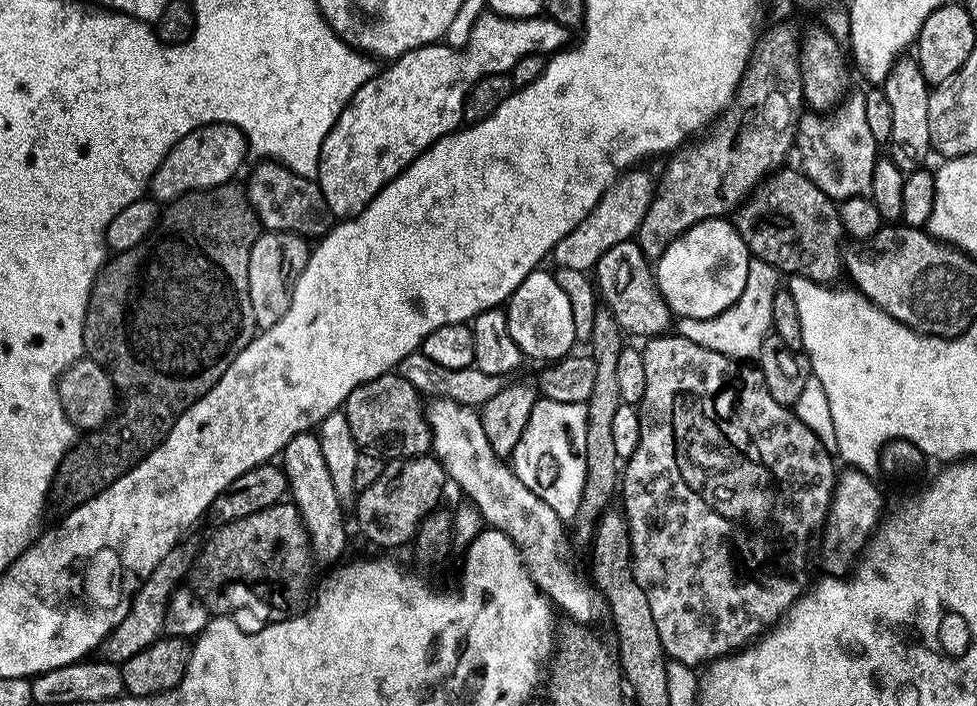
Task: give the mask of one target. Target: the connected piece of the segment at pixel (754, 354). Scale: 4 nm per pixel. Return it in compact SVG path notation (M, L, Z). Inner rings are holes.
M753 258L750 262L750 278L746 278L746 290L742 290L742 298L730 306L718 318L709 320L681 319L678 324L679 335L690 342L698 342L706 350L714 350L714 354L729 356L732 360L752 362L759 357L762 346L768 341L773 331L775 296L782 290L782 274L774 266Z

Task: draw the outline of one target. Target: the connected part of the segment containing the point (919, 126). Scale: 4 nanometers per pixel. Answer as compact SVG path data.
M901 58L890 70L886 82L882 85L884 100L888 103L887 115L893 122L890 141L890 158L905 174L921 169L928 156L932 154L930 142L930 98L932 88L920 69L920 61L915 58Z

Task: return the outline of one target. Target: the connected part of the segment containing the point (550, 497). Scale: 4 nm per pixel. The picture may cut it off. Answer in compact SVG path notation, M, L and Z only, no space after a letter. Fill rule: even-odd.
M540 398L530 414L530 426L526 426L526 434L522 434L522 442L516 447L514 471L517 478L526 482L526 486L561 518L575 517L584 497L588 477L588 460L584 456L587 429L585 405L559 404Z

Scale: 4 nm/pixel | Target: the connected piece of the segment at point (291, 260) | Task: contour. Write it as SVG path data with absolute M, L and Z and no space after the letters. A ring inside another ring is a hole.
M265 231L250 254L250 298L252 318L261 329L272 328L290 310L292 291L308 265L310 244L305 237Z

